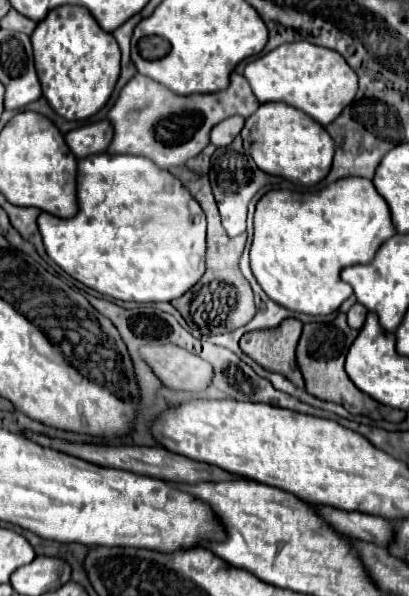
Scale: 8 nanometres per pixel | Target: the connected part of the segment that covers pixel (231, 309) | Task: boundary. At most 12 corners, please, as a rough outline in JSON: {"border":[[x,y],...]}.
{"border":[[171,173],[207,215],[207,271],[173,307],[219,335],[255,315],[239,271],[247,235],[227,237],[207,177]]}

